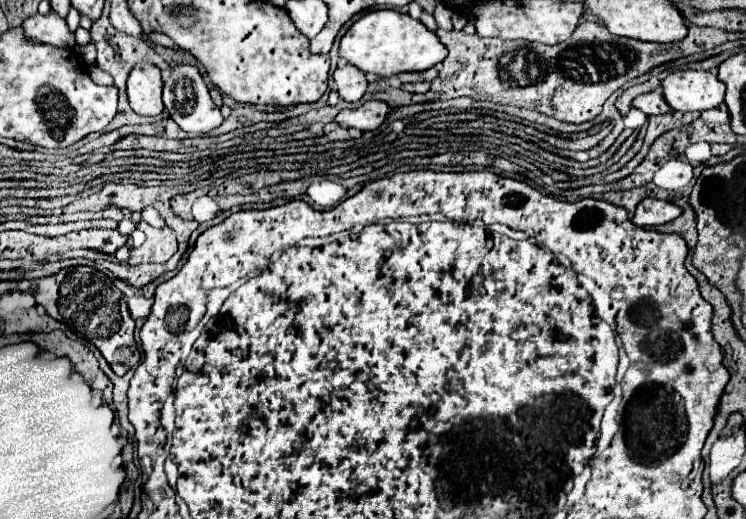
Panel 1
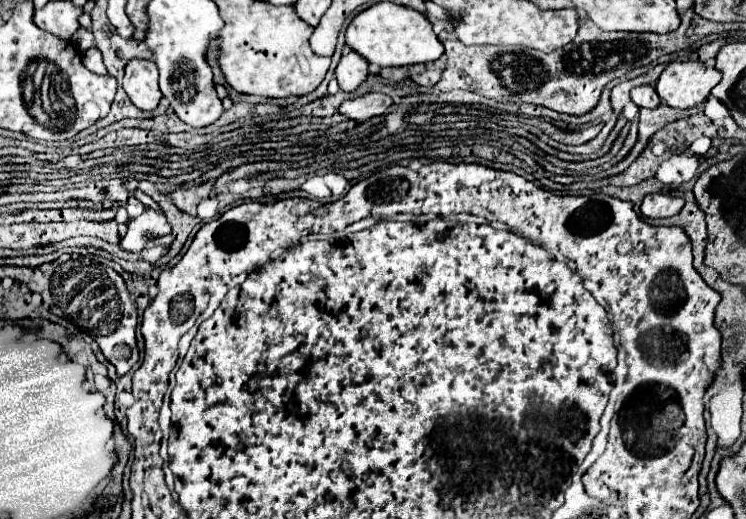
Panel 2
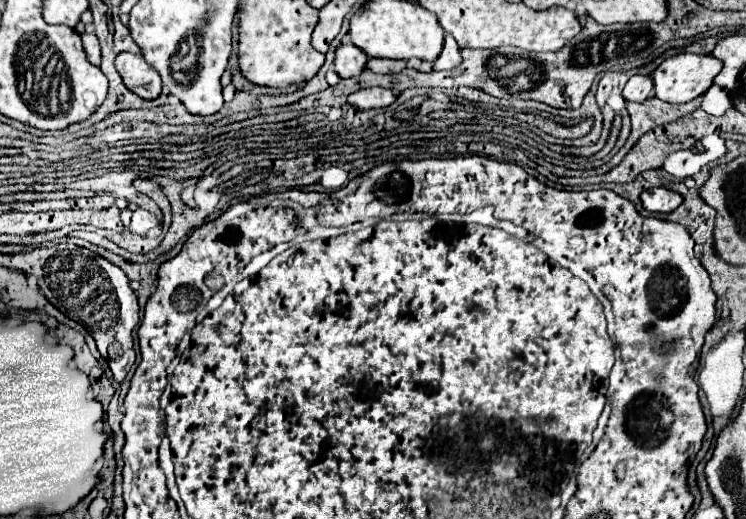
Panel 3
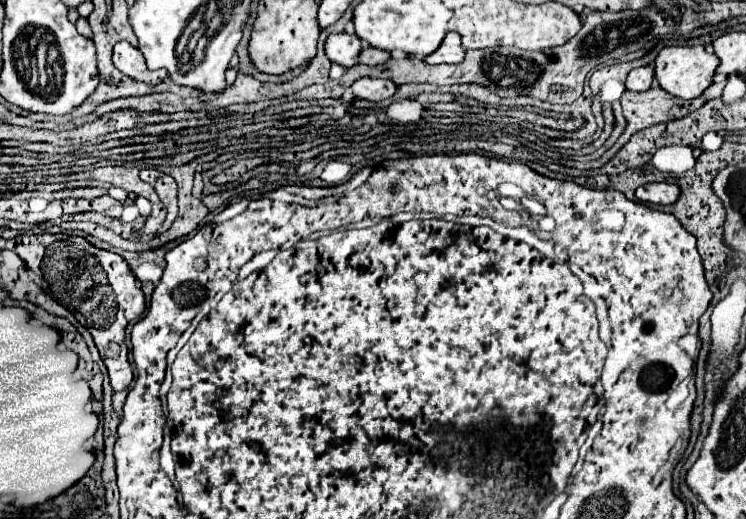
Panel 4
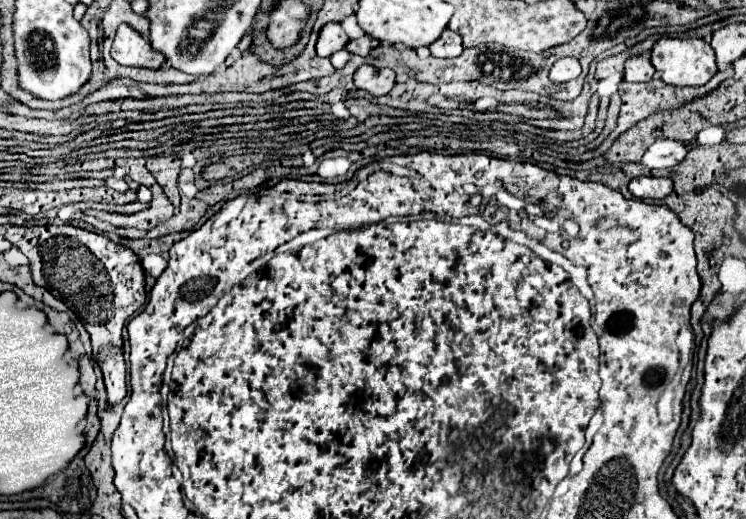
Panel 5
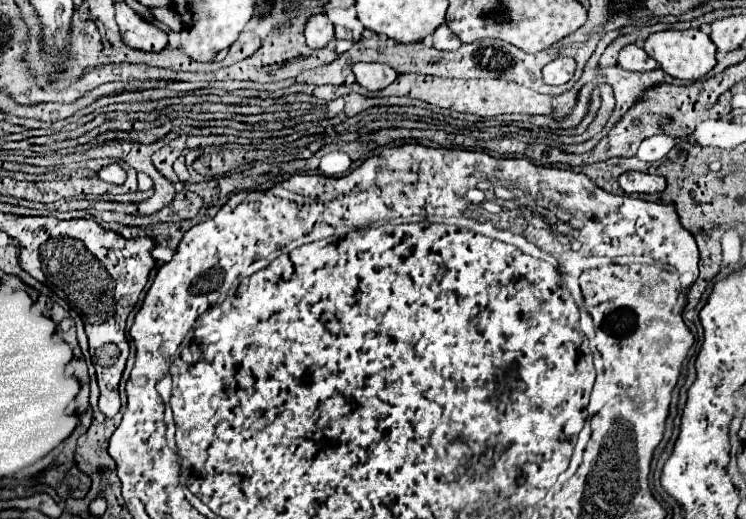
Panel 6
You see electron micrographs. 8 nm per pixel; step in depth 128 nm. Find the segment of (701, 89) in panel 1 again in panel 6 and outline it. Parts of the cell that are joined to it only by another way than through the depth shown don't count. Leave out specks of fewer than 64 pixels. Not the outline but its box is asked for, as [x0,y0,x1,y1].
[644,30,716,80]

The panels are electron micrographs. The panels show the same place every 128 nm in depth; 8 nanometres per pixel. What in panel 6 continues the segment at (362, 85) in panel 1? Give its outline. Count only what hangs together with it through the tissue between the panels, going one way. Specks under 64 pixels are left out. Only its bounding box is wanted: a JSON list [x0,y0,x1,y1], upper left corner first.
[306,16,334,50]

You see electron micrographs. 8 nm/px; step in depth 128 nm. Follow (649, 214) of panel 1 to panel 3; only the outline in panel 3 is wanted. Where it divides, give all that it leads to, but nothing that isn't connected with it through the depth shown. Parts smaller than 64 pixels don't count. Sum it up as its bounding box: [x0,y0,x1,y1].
[640,188,682,214]

